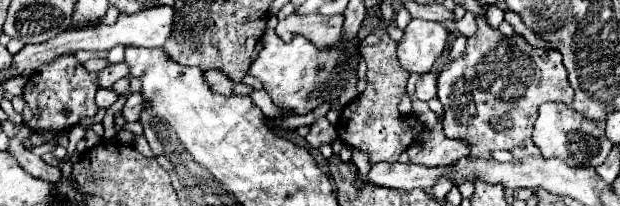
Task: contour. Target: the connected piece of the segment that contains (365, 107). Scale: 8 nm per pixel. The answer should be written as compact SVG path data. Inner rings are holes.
M376 28L372 34L368 34L360 44L360 54L368 62L368 86L362 94L358 94L348 106L342 108L340 118L336 122L338 138L352 148L358 148L368 154L370 164L376 162L398 162L398 156L420 138L424 126L414 120L404 120L398 112L400 100L406 96L406 82L408 72L400 68L398 64L398 42L390 38L386 28Z

